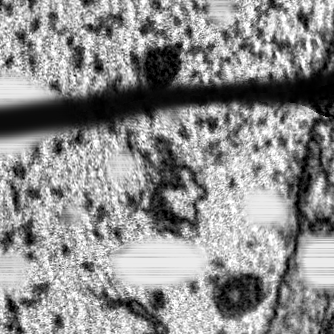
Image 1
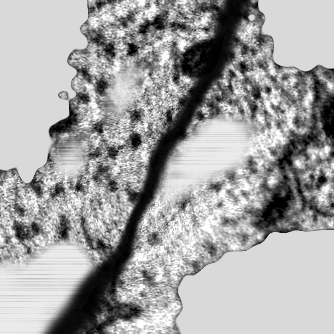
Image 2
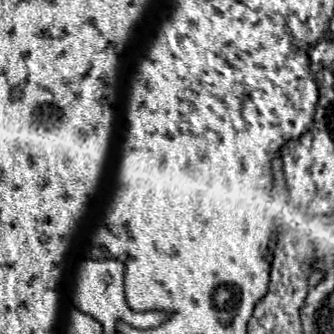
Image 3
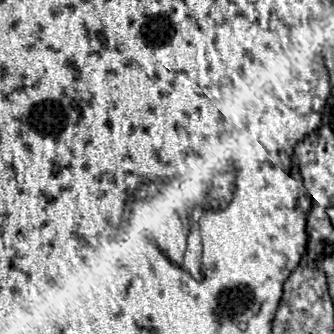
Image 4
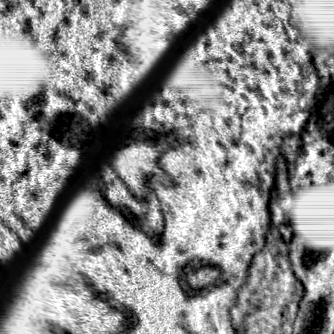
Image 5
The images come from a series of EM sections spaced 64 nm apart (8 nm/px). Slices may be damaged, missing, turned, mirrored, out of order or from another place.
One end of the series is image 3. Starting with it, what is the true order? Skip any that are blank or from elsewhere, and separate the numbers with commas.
3, 2, 1, 5, 4

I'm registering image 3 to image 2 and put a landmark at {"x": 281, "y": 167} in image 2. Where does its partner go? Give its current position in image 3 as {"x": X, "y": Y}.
{"x": 271, "y": 167}

